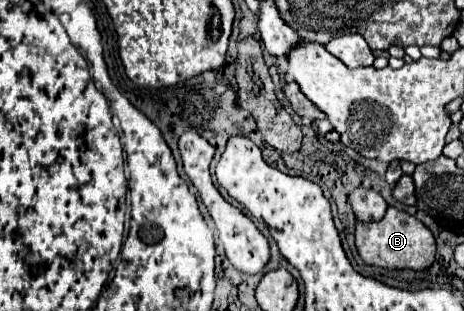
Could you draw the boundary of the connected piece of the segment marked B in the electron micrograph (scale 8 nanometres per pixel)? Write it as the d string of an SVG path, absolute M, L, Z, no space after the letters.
M389 207L385 217L377 223L357 223L355 229L355 247L361 259L367 265L383 267L383 269L413 269L423 271L429 269L435 261L435 239L433 233L415 217Z

